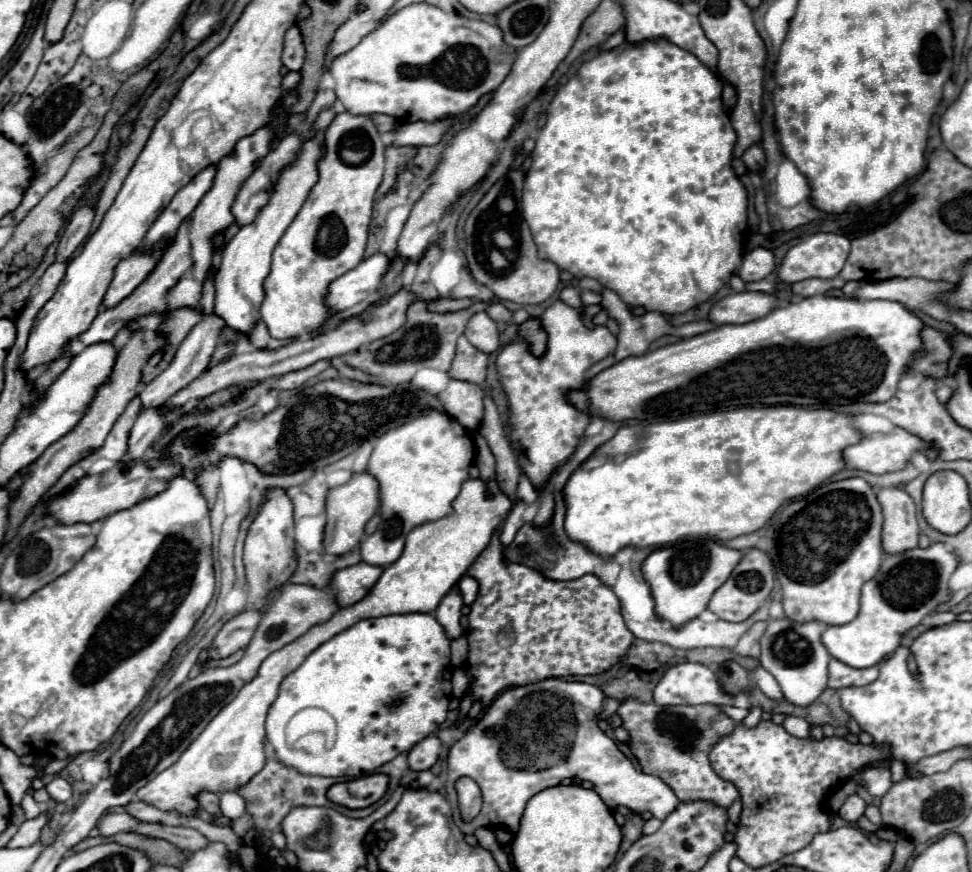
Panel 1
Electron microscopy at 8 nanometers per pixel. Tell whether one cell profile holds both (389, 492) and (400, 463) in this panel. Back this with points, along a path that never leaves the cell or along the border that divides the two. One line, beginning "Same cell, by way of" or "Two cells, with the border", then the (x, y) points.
Same cell, by way of (392, 477)

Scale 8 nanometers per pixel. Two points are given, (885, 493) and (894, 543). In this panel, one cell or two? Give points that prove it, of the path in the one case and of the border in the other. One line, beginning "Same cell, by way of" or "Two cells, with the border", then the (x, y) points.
Same cell, by way of (894, 540)

